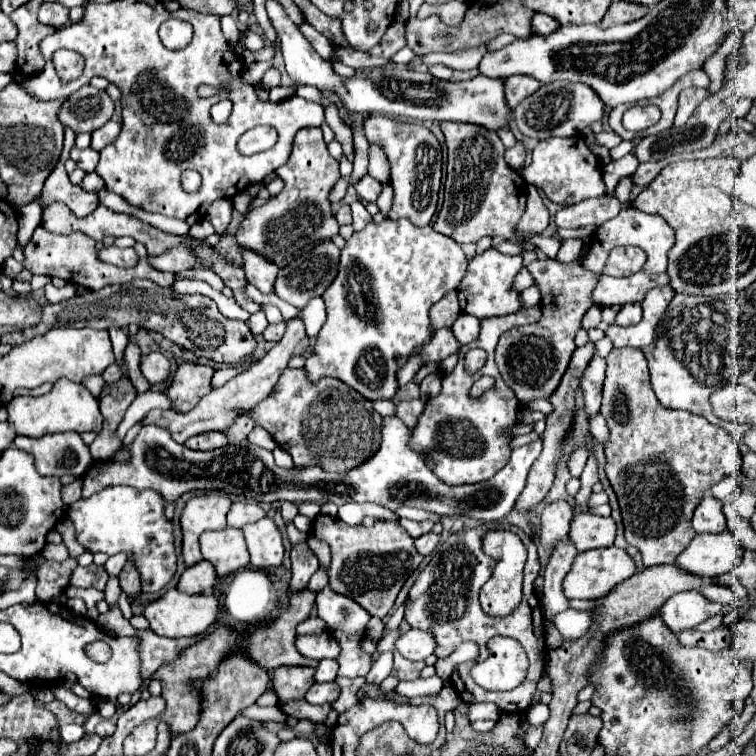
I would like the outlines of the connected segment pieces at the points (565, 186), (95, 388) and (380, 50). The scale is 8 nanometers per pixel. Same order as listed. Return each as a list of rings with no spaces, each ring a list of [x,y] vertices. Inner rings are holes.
[[[583,136],[541,140],[533,148],[531,164],[523,168],[523,178],[525,182],[541,188],[550,201],[561,206],[599,197],[607,192],[605,182],[603,182],[603,168],[599,160],[591,154],[591,150],[585,146]]]
[[[87,376],[87,378],[83,380],[83,384],[85,384],[85,388],[97,398],[97,396],[101,394],[101,388],[103,388],[105,380],[103,380],[101,376]]]
[[[394,21],[386,30],[381,42],[367,53],[385,59],[391,59],[395,53],[407,45],[405,40],[405,23]]]

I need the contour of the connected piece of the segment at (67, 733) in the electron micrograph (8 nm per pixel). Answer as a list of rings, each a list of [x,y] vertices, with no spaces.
[[[71,723],[60,727],[60,734],[63,742],[70,744],[79,741],[85,735],[85,730],[82,725]]]

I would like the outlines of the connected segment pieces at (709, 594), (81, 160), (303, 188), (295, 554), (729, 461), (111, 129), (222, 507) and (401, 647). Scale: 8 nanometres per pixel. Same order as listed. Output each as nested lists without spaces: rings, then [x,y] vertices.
[[[724,585],[705,586],[705,588],[701,588],[701,594],[703,594],[707,600],[719,604],[729,604],[729,602],[735,600],[735,596],[733,596],[733,592],[731,592],[729,586]]]
[[[73,148],[71,150],[71,160],[85,172],[95,172],[97,164],[99,164],[99,152],[95,152],[93,148]]]
[[[301,128],[295,134],[291,158],[285,166],[277,168],[277,176],[285,180],[281,194],[259,208],[251,208],[239,222],[235,238],[241,246],[263,254],[283,268],[295,250],[301,250],[313,242],[329,240],[339,232],[339,224],[333,218],[331,204],[327,200],[329,190],[341,178],[339,162],[329,154],[321,128]]]
[[[299,544],[291,550],[291,582],[289,582],[289,592],[301,592],[301,588],[307,588],[309,578],[317,572],[319,562],[309,550],[307,544]]]
[[[635,348],[609,352],[601,414],[611,432],[605,472],[619,498],[625,538],[639,548],[645,566],[673,564],[695,538],[691,516],[705,492],[725,476],[742,475],[737,442],[703,416],[661,406],[649,384],[647,360]]]
[[[109,120],[109,124],[101,126],[97,132],[93,132],[93,140],[91,140],[91,146],[95,150],[103,150],[105,146],[109,146],[113,142],[113,138],[117,138],[121,132],[121,124],[119,122],[113,122]]]
[[[223,492],[193,496],[181,514],[183,530],[183,560],[187,566],[193,566],[201,560],[199,536],[205,530],[223,530],[227,528],[225,514],[231,506],[231,498]]]
[[[411,628],[395,642],[395,650],[407,660],[425,660],[427,656],[433,654],[435,646],[437,646],[435,638],[429,632],[417,628]]]

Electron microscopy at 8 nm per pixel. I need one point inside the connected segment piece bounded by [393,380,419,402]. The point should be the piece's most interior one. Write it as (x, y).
(411, 390)

